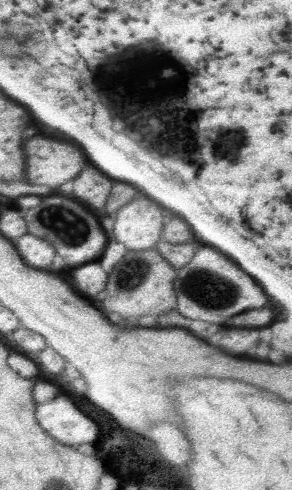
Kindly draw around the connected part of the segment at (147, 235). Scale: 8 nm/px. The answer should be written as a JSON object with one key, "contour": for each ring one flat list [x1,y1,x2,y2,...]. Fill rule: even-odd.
{"contour":[[151,199,129,201,113,215,113,219,113,237,123,243,127,251,153,249,159,243,167,221,163,219,163,207]]}

